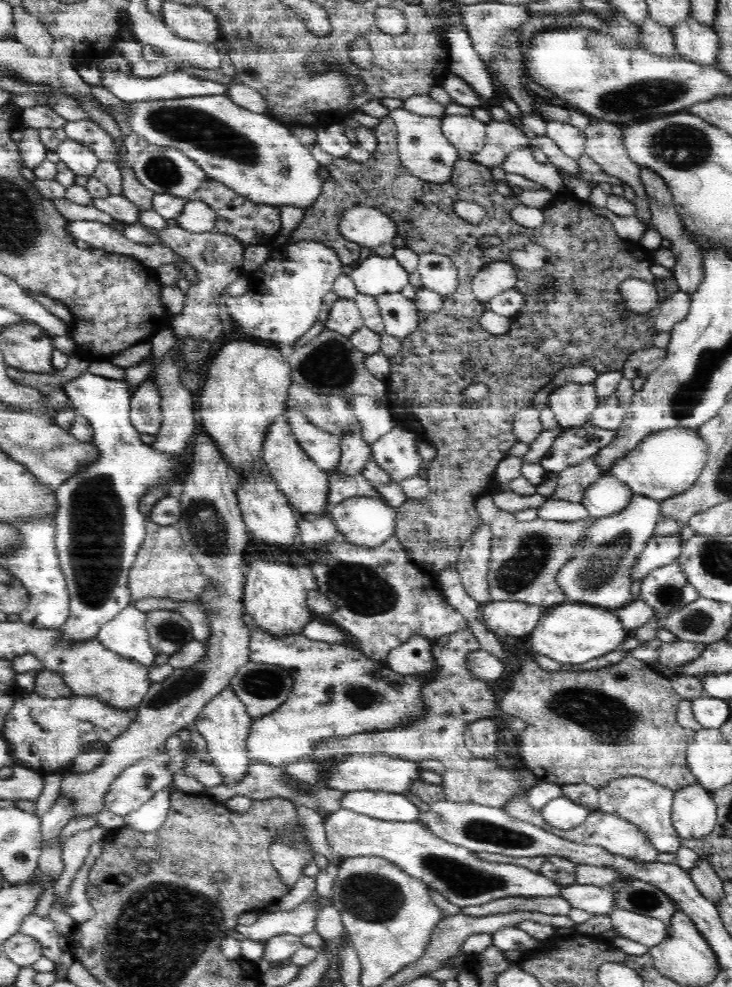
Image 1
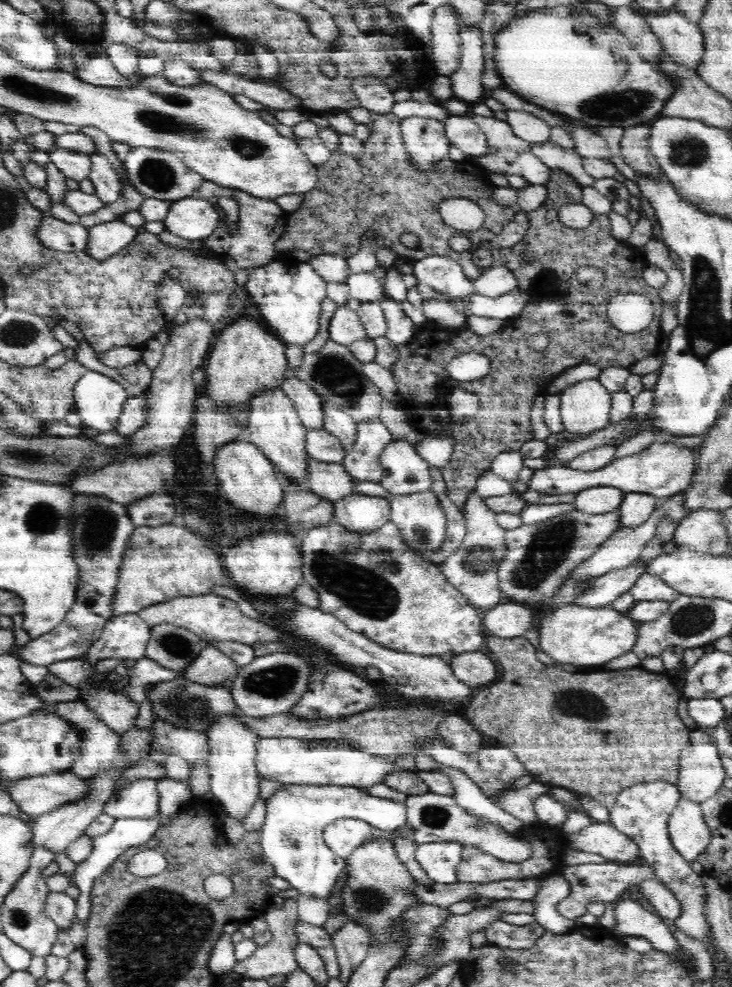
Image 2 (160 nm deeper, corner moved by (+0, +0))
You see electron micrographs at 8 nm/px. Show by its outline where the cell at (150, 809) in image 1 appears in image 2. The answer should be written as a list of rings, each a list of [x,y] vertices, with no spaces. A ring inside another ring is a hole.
[[[159,810],[158,814],[152,816],[150,820],[145,818],[118,818],[108,832],[93,838],[90,856],[84,862],[77,863],[73,877],[73,882],[76,884],[76,888],[79,888],[80,893],[80,896],[75,900],[76,917],[78,917],[80,923],[86,924],[87,918],[90,916],[92,884],[98,880],[98,876],[102,876],[106,872],[106,868],[110,868],[110,864],[114,864],[116,860],[122,858],[128,852],[139,849],[145,842],[148,842],[161,827],[160,822]]]

